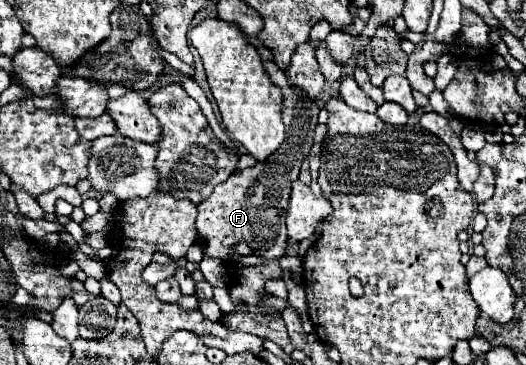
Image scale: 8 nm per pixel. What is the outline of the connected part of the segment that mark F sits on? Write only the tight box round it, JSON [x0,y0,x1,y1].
[195,38,319,348]

